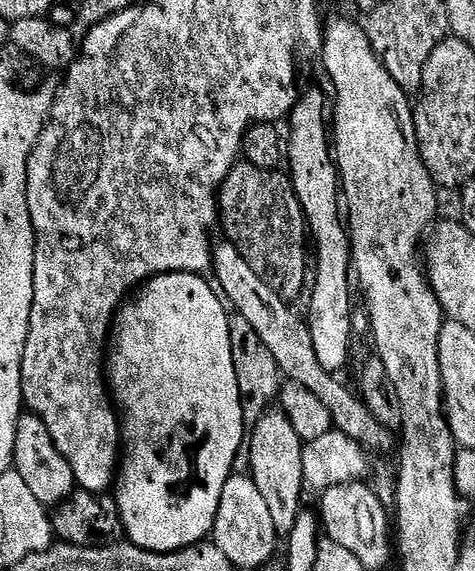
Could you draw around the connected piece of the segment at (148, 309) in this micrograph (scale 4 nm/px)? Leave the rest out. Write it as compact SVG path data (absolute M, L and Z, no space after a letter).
M171 271L168 275L157 275L154 279L146 280L122 304L121 310L113 320L114 331L109 339L109 354L105 359L105 379L109 384L110 394L113 396L113 403L121 420L121 462L113 484L113 498L121 513L126 538L134 546L146 551L160 553L182 551L185 547L194 547L195 544L204 542L214 532L217 509L221 505L221 489L225 489L225 481L233 473L233 461L237 457L245 434L241 392L238 389L237 374L233 367L233 356L230 353L229 311L220 292L210 282L207 284L205 280L203 275L190 275L184 271Z

